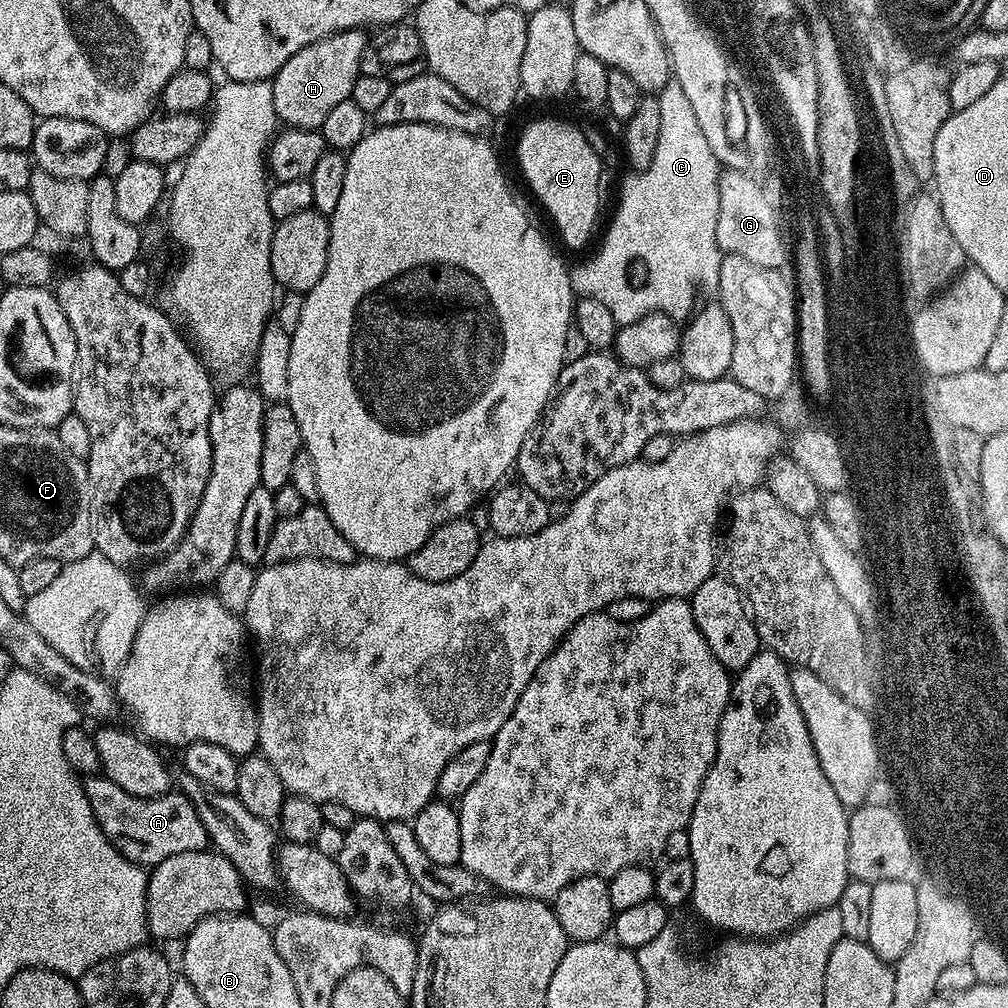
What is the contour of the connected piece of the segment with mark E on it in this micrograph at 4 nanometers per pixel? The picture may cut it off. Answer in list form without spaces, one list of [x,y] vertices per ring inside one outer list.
[[[548,116],[532,120],[520,132],[520,141],[516,144],[516,160],[520,163],[520,172],[529,190],[548,211],[565,246],[586,247],[596,228],[596,219],[600,216],[602,157],[590,150],[590,142],[586,142],[584,137],[584,128],[575,128],[564,120],[551,120]]]

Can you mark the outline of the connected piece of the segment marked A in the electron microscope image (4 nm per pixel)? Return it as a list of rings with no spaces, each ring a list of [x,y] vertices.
[[[102,774],[89,776],[83,781],[84,793],[90,802],[90,810],[94,810],[94,818],[106,834],[108,841],[115,846],[127,860],[141,866],[154,866],[158,862],[166,862],[174,854],[187,852],[203,852],[209,847],[210,841],[206,834],[206,826],[202,826],[202,818],[198,818],[198,810],[179,790],[169,790],[162,796],[138,798],[134,794],[126,794],[122,786],[114,786]]]

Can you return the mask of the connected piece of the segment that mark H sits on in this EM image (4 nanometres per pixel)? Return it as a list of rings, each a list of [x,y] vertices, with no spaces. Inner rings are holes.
[[[351,28],[330,34],[310,46],[302,46],[302,50],[298,50],[298,54],[294,54],[271,79],[277,121],[289,128],[319,130],[330,109],[350,99],[354,82],[361,76],[360,59],[369,39],[367,31]]]

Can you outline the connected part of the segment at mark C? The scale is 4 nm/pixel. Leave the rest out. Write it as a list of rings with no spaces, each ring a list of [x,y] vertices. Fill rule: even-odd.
[[[665,84],[658,99],[662,127],[650,166],[633,171],[621,182],[620,201],[600,249],[570,272],[573,293],[605,304],[617,325],[629,324],[651,312],[664,312],[677,322],[687,321],[697,307],[696,291],[720,286],[722,251],[715,230],[722,168],[702,135],[682,86]],[[635,260],[641,260],[648,271],[641,284],[628,277],[628,267]]]

